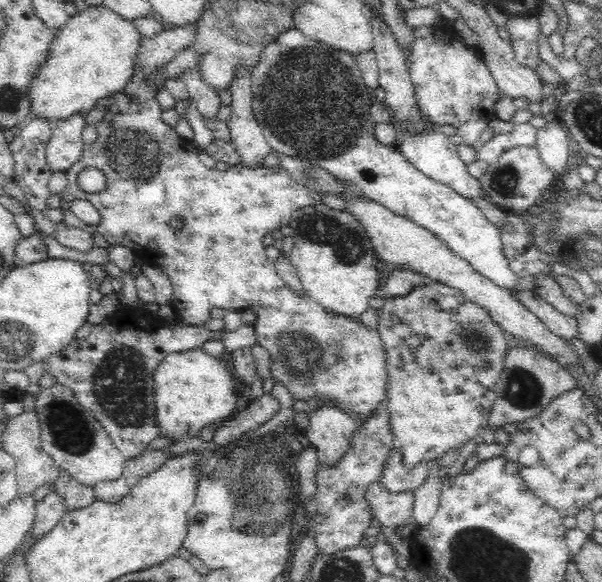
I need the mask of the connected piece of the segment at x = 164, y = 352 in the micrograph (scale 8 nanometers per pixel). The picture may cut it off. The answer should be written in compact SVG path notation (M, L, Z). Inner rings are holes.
M121 303L121 308L105 317L96 326L91 327L87 338L83 338L83 340L75 338L67 349L53 353L44 361L44 372L51 374L55 378L55 382L69 387L74 392L83 407L105 427L105 431L109 433L109 437L113 439L115 447L121 451L124 459L129 461L145 452L151 440L160 437L158 428L154 426L153 373L157 365L172 352L180 353L200 349L203 344L210 341L221 341L225 352L233 352L243 347L250 348L258 344L255 324L242 322L233 332L213 331L206 327L186 325L171 328L171 326L161 323L160 320L145 314L145 311L139 306Z

